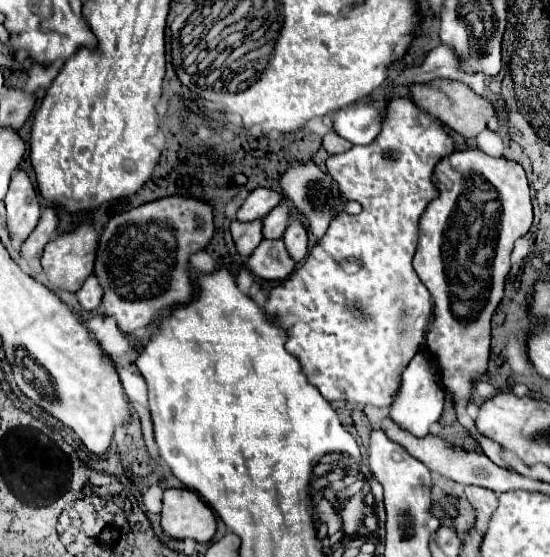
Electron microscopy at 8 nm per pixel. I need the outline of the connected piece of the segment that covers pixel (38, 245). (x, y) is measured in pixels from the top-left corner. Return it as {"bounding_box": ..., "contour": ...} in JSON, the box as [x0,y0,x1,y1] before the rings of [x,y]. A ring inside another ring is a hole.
{"bounding_box":[19,209,57,277],"contour":[[[45,209],[37,227],[33,229],[33,233],[25,239],[25,243],[19,249],[19,255],[23,259],[23,263],[27,265],[29,273],[35,277],[41,273],[41,265],[39,265],[39,255],[43,251],[43,247],[47,245],[47,241],[51,239],[51,235],[55,233],[57,227],[57,217],[53,209]]]}

